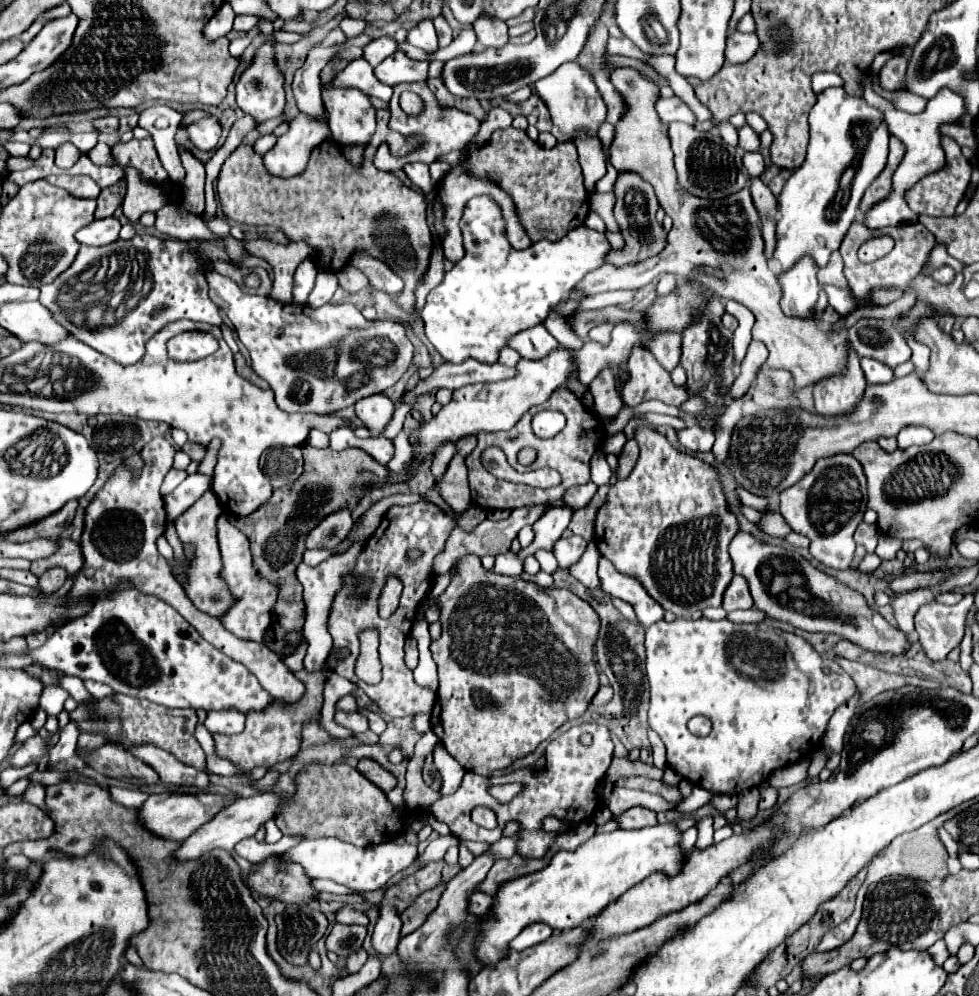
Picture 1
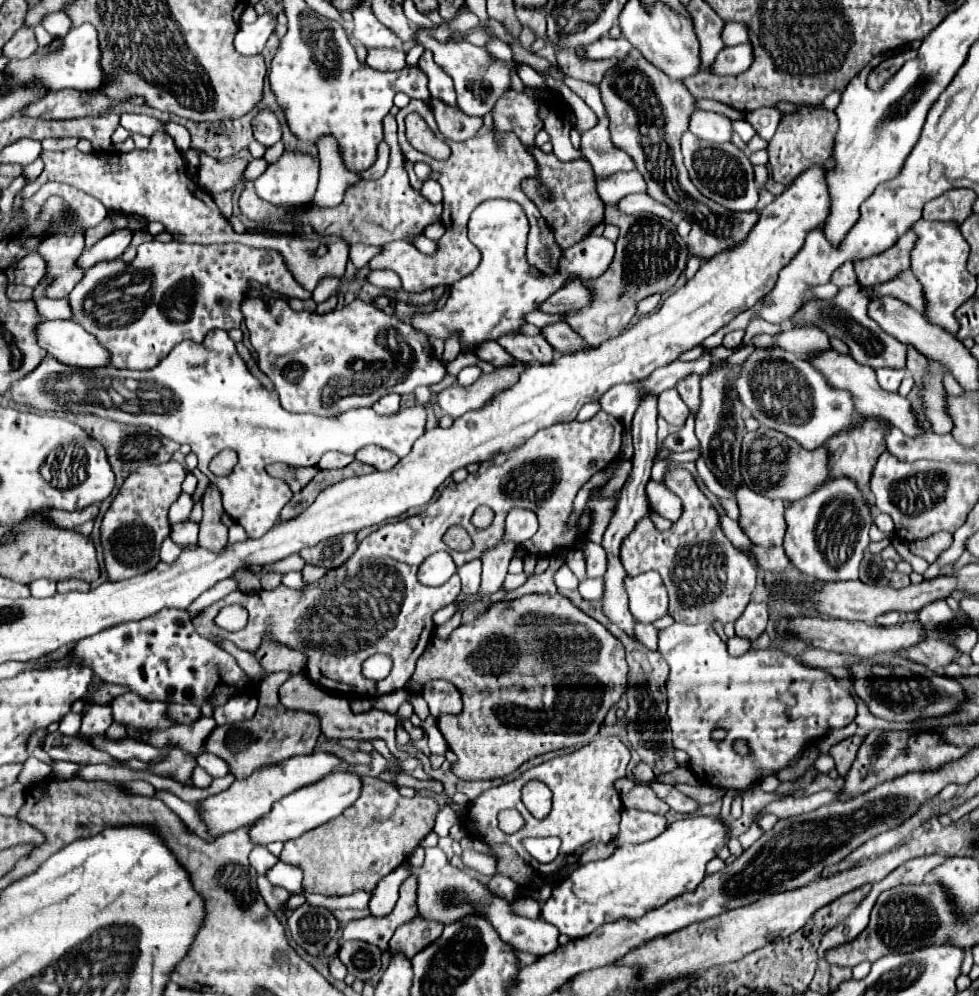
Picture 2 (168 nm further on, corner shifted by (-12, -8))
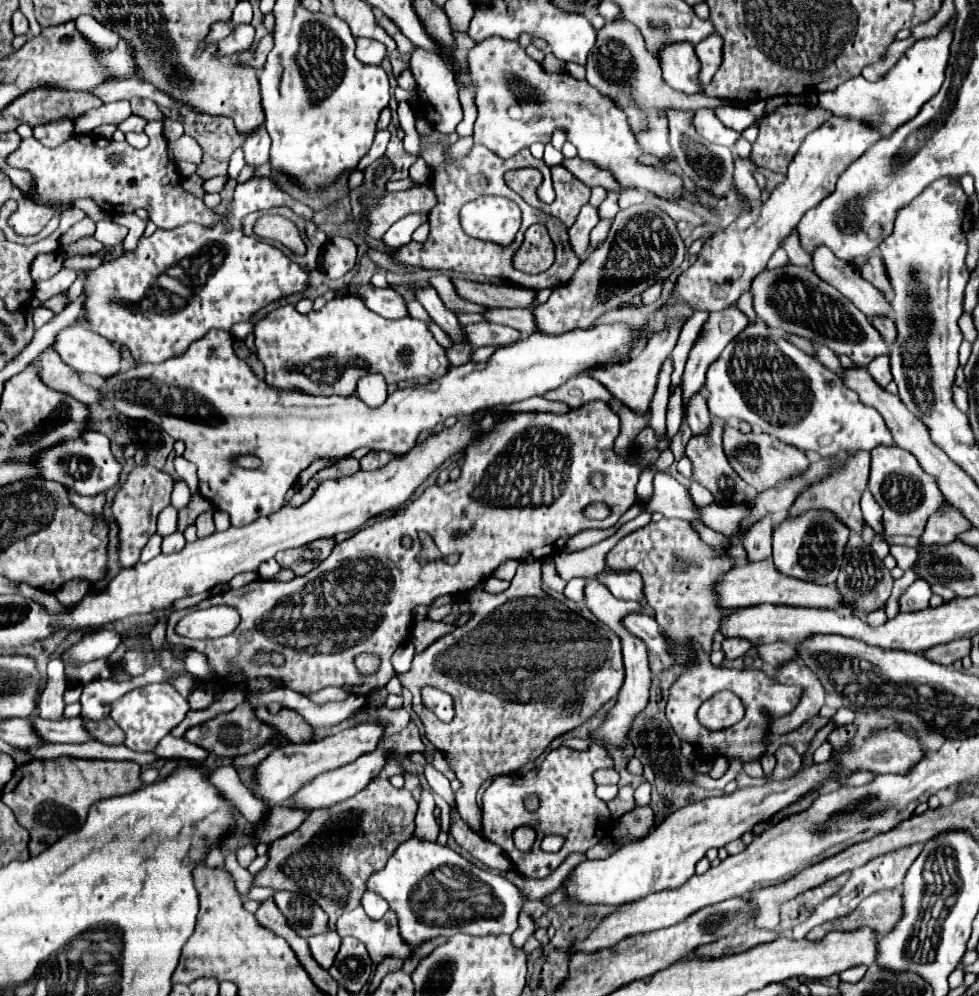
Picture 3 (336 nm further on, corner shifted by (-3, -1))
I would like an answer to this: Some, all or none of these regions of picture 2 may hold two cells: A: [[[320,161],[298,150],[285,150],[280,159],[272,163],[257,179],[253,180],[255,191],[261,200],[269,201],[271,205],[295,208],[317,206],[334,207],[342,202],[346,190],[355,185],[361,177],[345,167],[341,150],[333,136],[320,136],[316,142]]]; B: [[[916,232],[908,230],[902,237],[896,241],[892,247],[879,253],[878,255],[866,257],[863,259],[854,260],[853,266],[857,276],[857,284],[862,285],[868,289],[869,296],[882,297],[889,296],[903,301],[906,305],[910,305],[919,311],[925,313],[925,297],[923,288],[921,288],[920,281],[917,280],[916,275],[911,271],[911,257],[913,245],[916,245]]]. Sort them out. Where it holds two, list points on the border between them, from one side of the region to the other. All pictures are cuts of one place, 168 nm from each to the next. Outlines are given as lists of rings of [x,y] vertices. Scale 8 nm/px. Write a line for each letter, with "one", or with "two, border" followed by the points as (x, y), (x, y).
A: two, border (319, 161), (317, 186), (310, 204)
B: two, border (910, 270), (903, 271), (886, 282), (867, 288)

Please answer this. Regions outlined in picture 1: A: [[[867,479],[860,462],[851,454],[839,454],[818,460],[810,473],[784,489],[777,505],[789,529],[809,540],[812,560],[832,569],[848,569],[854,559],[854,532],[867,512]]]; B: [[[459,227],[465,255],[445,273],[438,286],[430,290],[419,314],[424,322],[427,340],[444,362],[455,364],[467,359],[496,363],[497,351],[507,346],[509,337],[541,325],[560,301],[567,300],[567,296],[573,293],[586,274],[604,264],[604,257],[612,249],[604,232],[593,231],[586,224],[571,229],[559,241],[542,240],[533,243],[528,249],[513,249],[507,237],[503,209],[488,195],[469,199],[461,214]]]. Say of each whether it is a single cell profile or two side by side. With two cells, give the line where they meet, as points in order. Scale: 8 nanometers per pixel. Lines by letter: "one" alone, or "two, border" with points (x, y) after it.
A: one
B: one

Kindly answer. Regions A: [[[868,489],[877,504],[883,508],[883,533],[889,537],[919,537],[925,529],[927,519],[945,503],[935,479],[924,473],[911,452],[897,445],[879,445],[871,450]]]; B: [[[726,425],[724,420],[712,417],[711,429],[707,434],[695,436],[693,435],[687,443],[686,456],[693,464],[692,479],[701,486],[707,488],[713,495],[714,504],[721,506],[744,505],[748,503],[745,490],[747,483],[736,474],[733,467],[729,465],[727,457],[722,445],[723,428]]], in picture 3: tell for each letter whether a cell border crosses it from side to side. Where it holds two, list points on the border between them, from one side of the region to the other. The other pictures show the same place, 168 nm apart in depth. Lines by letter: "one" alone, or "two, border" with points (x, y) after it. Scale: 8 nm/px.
A: one
B: one

